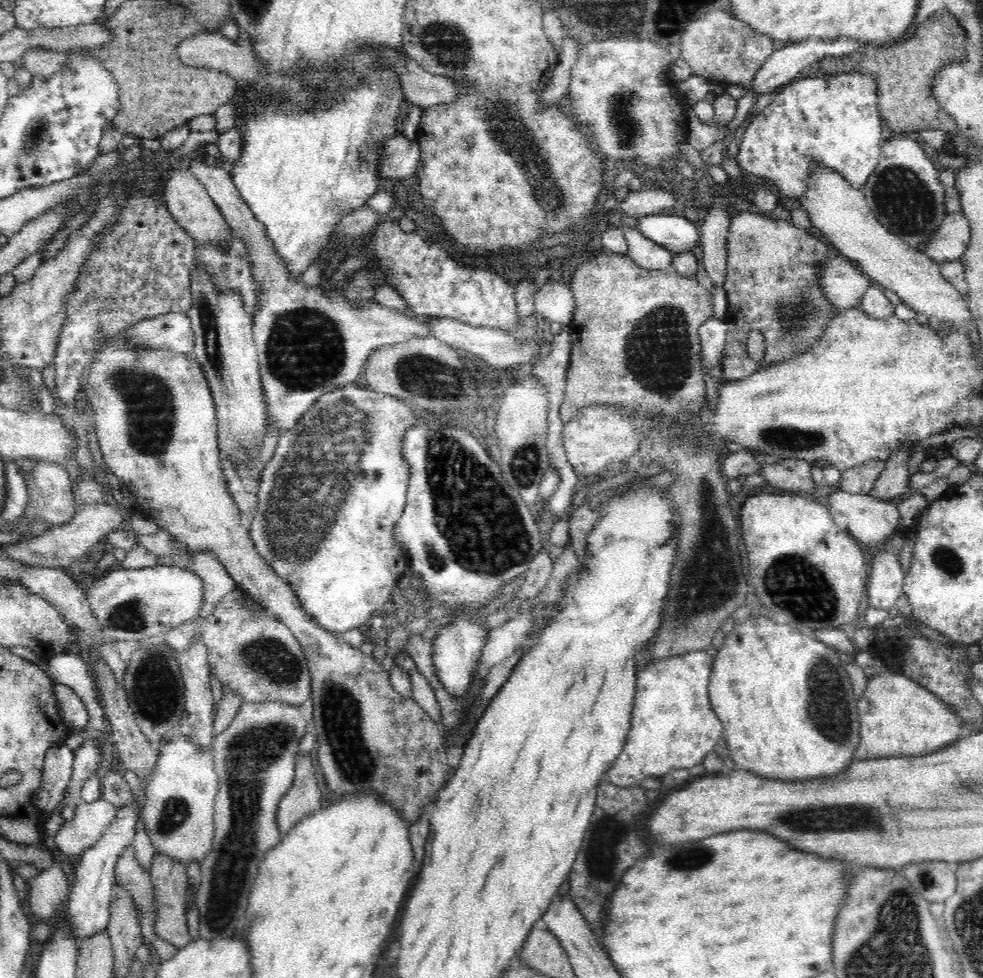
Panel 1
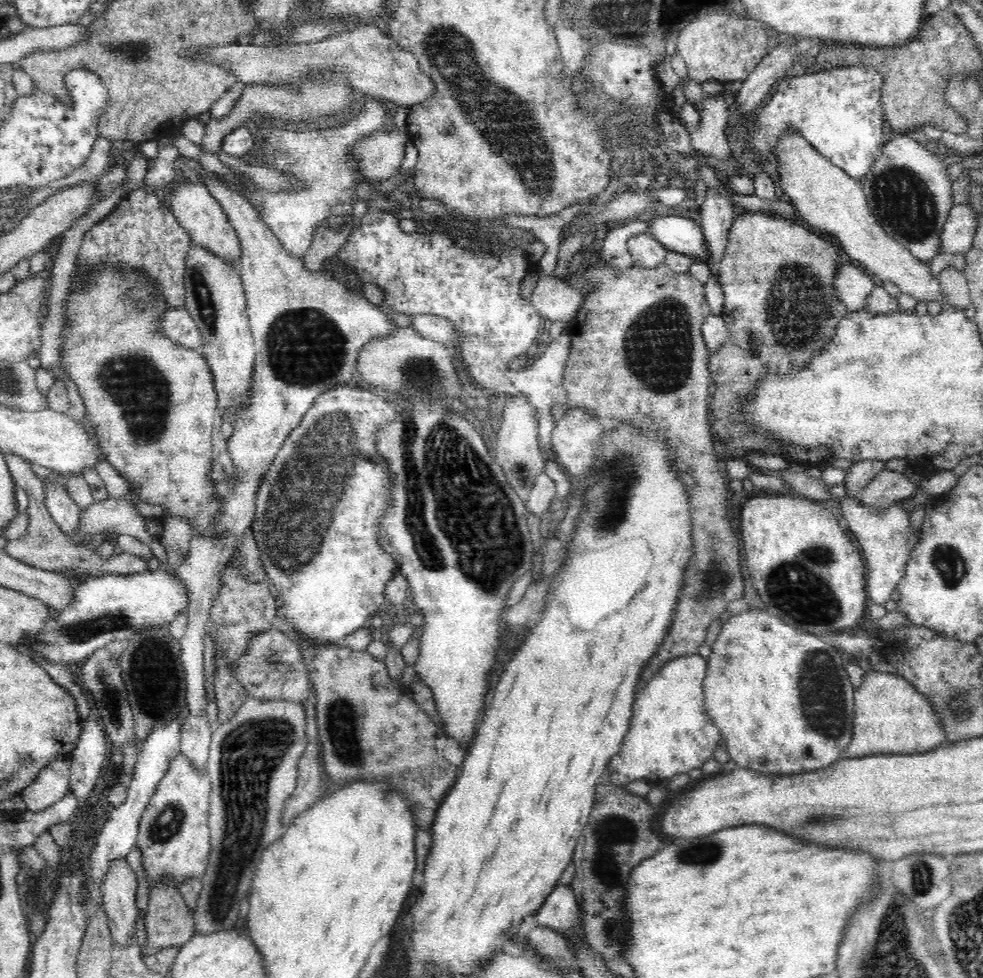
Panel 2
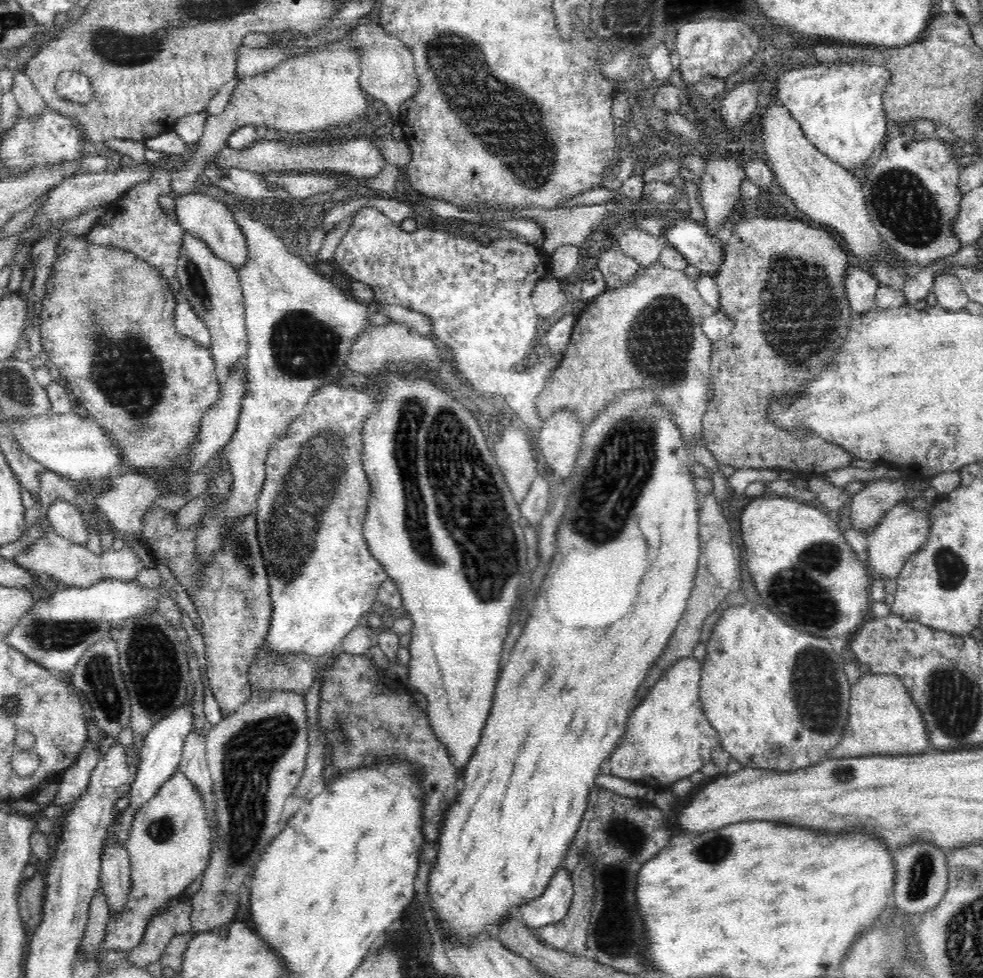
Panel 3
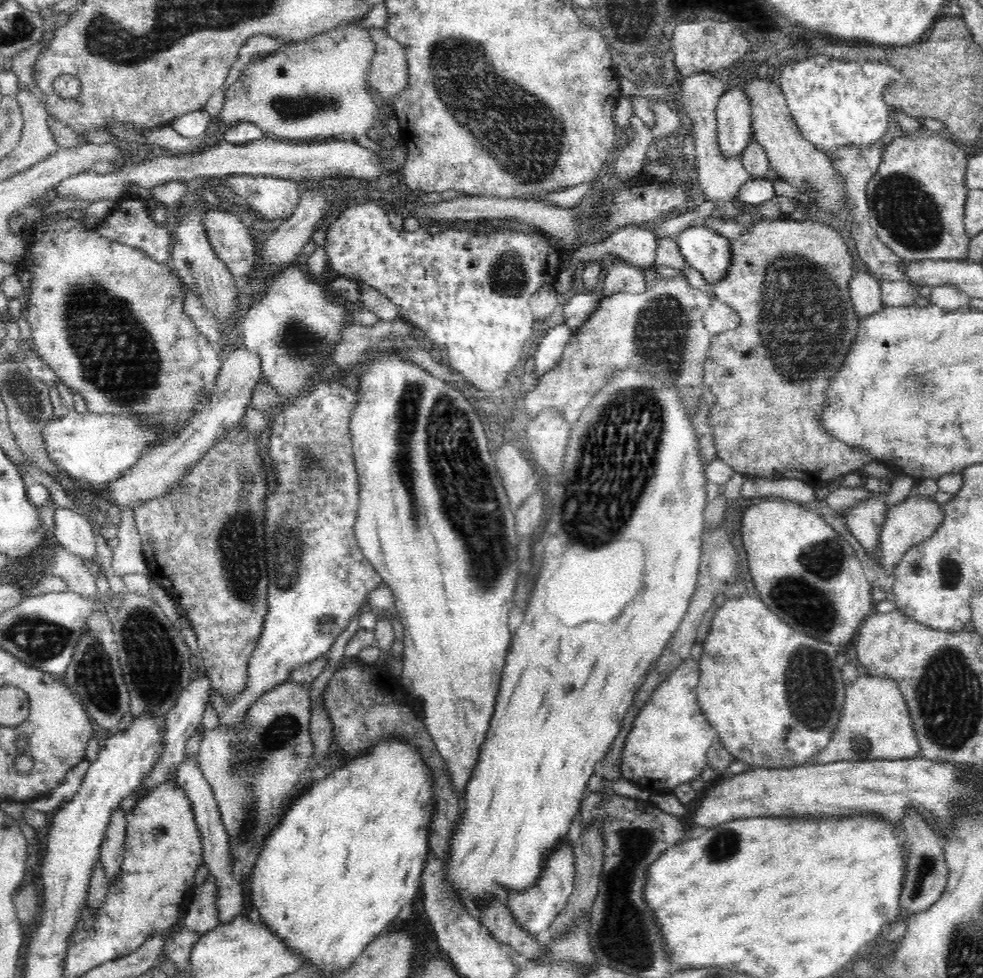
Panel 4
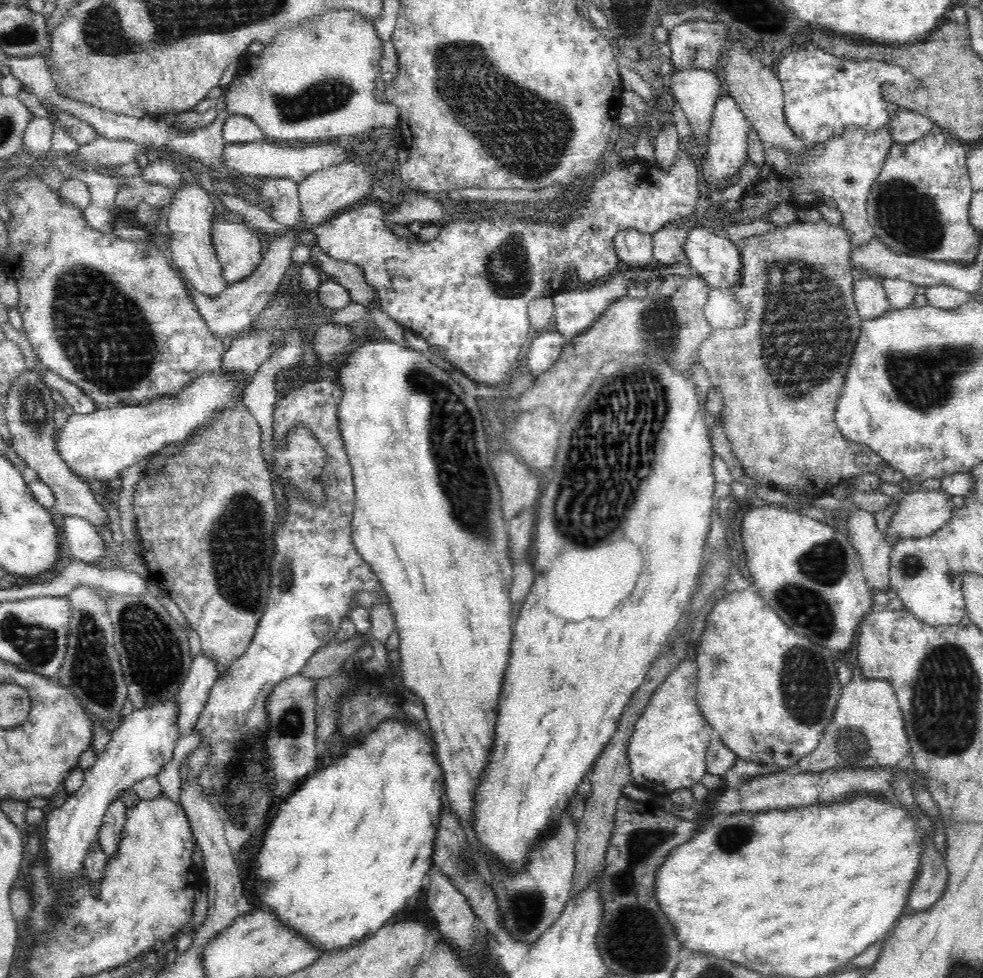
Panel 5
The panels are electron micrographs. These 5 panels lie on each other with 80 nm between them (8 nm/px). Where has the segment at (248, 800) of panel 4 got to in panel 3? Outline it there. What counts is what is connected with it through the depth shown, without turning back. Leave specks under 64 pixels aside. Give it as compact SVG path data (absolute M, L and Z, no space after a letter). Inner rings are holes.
M288 690L252 693L245 704L232 716L224 717L207 733L205 754L212 779L211 855L203 872L200 890L191 898L191 930L211 931L236 920L238 898L246 876L260 860L266 847L280 834L280 818L284 803L297 788L304 773L309 748L306 706L303 696Z

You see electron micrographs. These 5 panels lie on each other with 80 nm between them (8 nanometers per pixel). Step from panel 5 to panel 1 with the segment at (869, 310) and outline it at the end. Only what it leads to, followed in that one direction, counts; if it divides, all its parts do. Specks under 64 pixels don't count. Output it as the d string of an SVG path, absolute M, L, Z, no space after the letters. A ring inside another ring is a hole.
M843 255L826 256L814 264L816 282L836 309L858 306L870 287L868 278L860 268Z

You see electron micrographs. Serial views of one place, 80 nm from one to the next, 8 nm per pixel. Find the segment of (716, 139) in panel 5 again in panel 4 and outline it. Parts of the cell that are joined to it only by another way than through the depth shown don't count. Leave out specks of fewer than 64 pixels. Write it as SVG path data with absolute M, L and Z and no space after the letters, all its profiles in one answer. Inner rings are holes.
M728 88L716 107L718 149L726 156L740 157L752 134L752 111L744 90Z

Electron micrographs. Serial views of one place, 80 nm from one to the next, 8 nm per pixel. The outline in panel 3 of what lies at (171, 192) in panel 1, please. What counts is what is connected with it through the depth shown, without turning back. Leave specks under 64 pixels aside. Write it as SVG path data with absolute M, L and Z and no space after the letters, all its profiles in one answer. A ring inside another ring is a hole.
M196 189L193 192L182 194L174 198L175 209L173 214L182 229L204 241L216 257L229 261L229 264L240 269L244 265L248 255L246 238L239 224L235 222L235 216L222 201L210 198L206 193L201 194Z

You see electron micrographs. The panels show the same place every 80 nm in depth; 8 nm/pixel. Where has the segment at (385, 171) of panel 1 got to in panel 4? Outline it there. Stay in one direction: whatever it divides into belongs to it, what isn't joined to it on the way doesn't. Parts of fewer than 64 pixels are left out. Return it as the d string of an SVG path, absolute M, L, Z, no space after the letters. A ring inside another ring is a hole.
M222 138L217 145L200 153L181 154L181 157L164 153L155 160L145 159L136 165L127 165L116 170L100 174L94 170L74 175L56 186L58 198L72 198L88 206L99 200L117 202L126 196L129 187L153 187L178 179L189 181L202 177L224 177L225 174L252 174L252 176L268 176L286 180L301 181L304 179L320 179L322 177L342 177L374 180L380 176L383 168L376 152L364 148L356 139L334 140L327 143L285 143L277 139L256 139L242 146L232 145Z

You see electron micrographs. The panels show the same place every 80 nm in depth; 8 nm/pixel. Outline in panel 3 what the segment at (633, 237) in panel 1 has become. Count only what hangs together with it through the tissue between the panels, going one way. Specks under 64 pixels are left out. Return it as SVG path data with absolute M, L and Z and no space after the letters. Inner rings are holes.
M642 230L624 233L619 238L619 245L626 256L630 256L644 268L659 262L662 249L665 247L660 237Z

